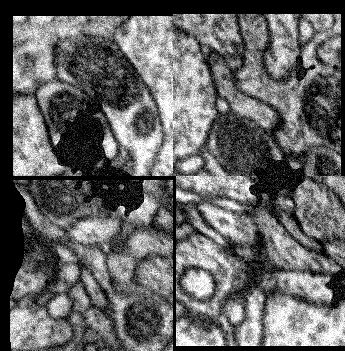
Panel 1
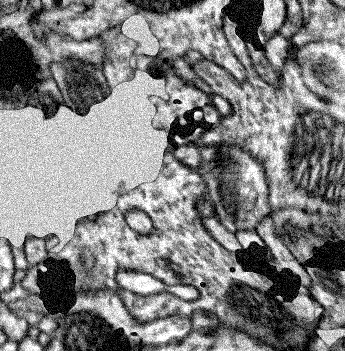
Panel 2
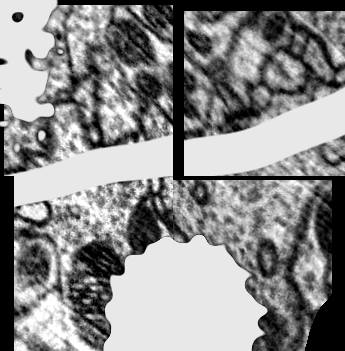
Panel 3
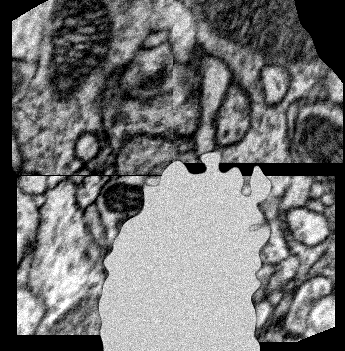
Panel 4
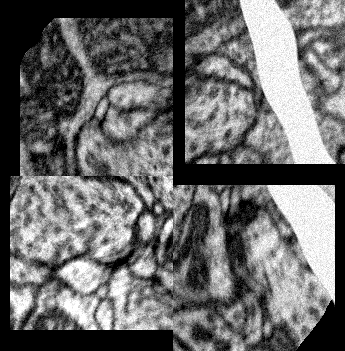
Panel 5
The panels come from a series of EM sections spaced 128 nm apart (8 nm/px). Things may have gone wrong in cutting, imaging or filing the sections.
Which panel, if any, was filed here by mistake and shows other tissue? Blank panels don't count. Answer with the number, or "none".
none

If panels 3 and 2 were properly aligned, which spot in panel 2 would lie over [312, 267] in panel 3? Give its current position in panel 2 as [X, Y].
[158, 342]

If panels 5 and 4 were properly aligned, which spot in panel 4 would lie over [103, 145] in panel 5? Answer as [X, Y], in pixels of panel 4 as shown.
[134, 69]

